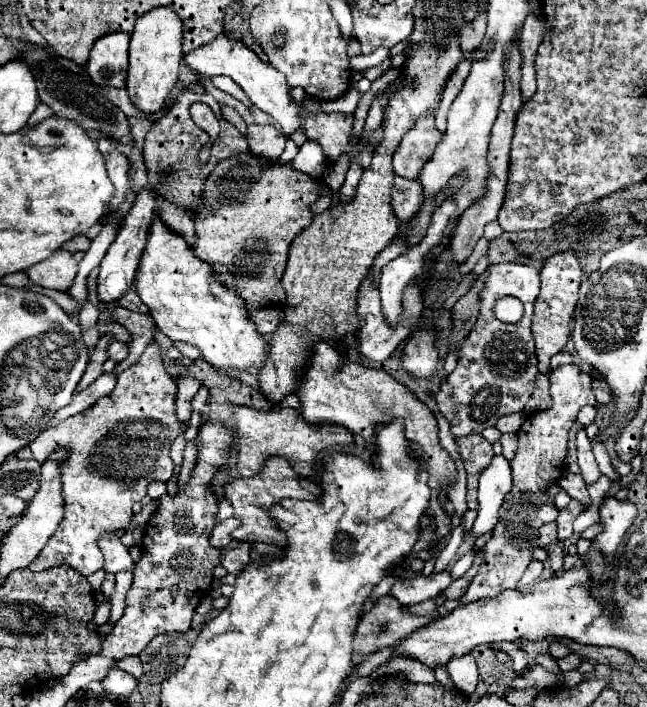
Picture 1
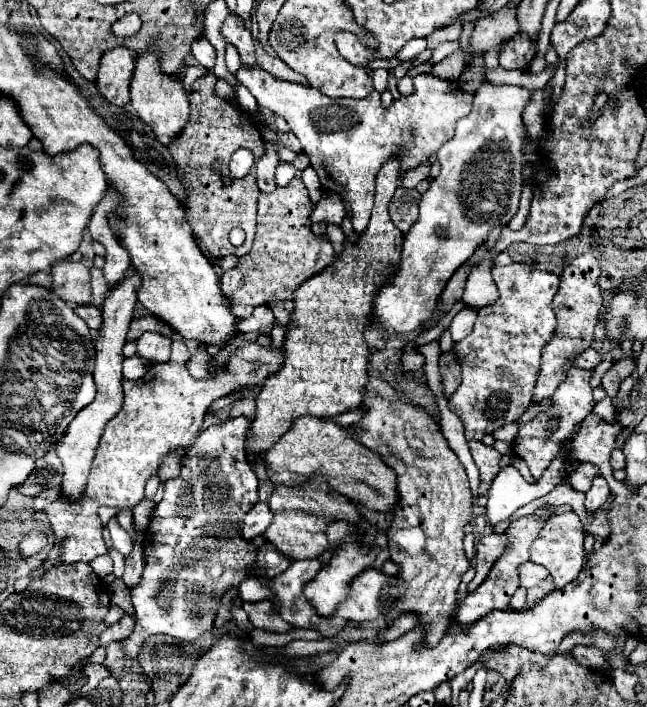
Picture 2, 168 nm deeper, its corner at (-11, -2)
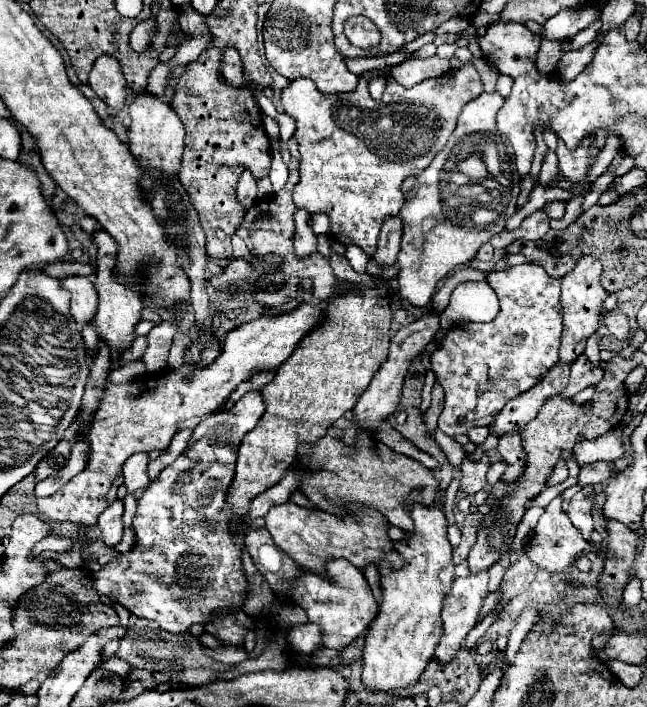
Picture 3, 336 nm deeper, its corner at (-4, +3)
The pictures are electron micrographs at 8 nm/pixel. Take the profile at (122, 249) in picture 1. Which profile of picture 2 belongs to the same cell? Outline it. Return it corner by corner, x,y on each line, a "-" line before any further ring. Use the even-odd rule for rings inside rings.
128,270
126,278
120,280
114,288
110,288
104,306
102,306
102,326
100,326
100,336
96,340
96,366
94,366
94,382
96,382
96,398
92,404
88,404
84,410
76,414
72,420
72,426
56,440
54,448
58,458
64,464
64,478
60,484
60,498
64,498
68,504
80,502
84,496
84,486
90,474
90,464
94,458
94,452
98,448
100,434
104,432
106,422
120,410
122,406
122,346
126,342
126,334
132,322
134,306
138,302
136,298
136,286
140,286
140,278
136,278
136,270

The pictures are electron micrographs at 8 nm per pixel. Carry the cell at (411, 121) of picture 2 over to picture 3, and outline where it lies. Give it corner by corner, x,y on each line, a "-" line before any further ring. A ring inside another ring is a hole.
469,63
463,69
449,71
435,79
425,79
413,87
403,87
395,81
389,81
383,97
373,101
367,89
367,79
359,79
359,85
351,93
325,95
321,93
313,81
297,79
289,83
289,87
281,93
281,107
297,121
295,139
299,141
299,183
293,191
293,201
297,209
305,209
309,215
325,213
331,215
329,233
335,241
343,245
357,245
367,255
373,255
377,249
377,235
387,217
395,217
403,205
401,183
407,177
417,177
425,171
425,167
433,161
435,153
441,151
447,143
447,135
451,135
455,121
465,103
479,97
483,93
483,83
477,69

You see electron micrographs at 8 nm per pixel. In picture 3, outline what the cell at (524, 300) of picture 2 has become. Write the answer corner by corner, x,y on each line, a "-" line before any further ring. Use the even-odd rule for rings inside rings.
529,263
491,273
489,285
499,297
499,313
491,323
465,323
449,329
431,355
431,371
443,387
445,403
439,415
439,429
453,435
467,435
473,427
483,427
505,407
505,403
537,385
541,377
559,361
563,313
559,305
561,281

